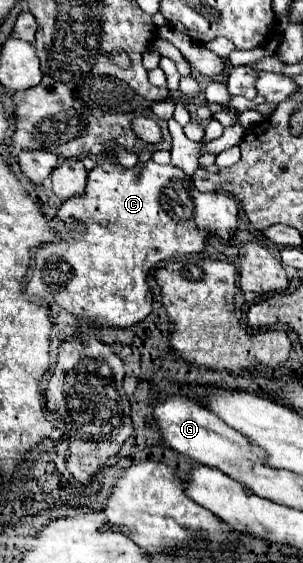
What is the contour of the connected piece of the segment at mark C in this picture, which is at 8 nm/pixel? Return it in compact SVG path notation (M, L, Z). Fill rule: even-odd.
M148 160L132 170L122 170L116 162L104 162L88 174L86 194L66 200L56 216L68 226L68 232L36 250L34 274L26 292L44 298L48 304L58 304L80 320L110 328L128 328L152 312L152 292L146 284L148 272L162 260L201 253L206 236L218 236L222 240L232 238L238 222L238 204L224 192L198 192L192 178L170 164L160 166Z

